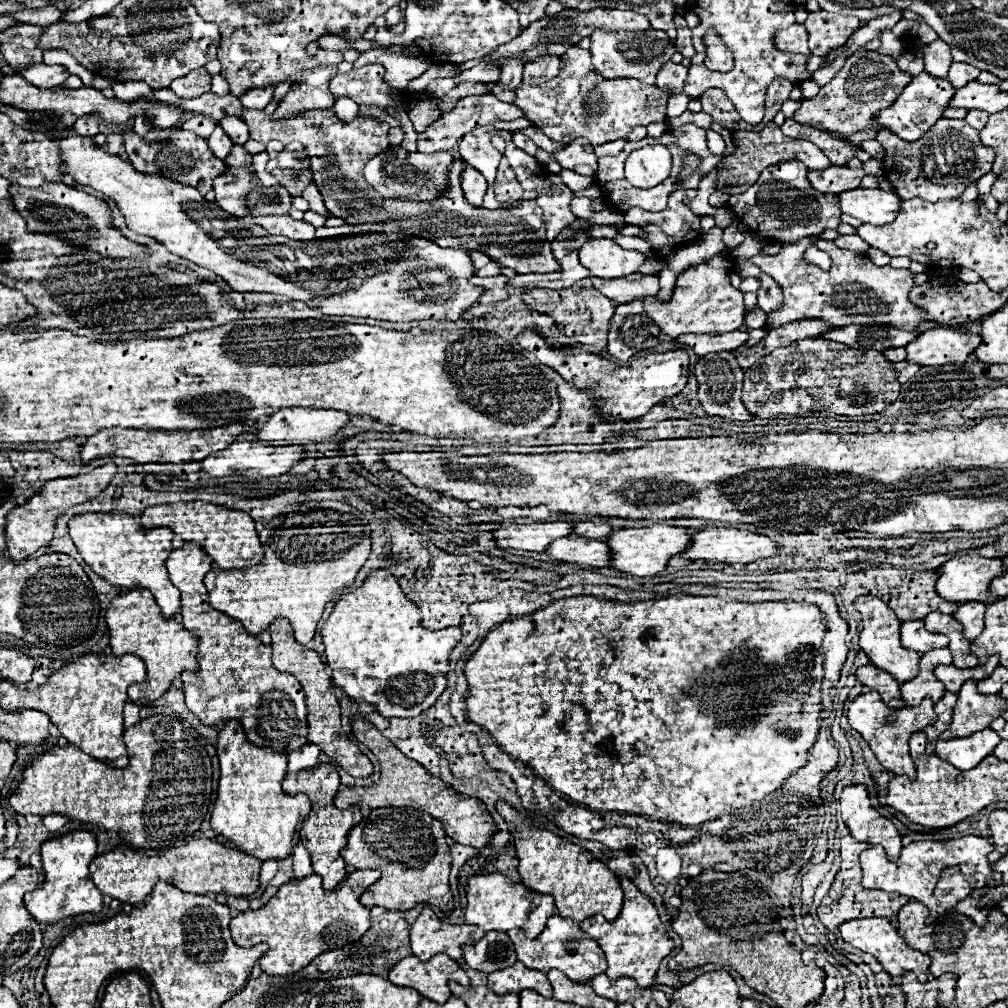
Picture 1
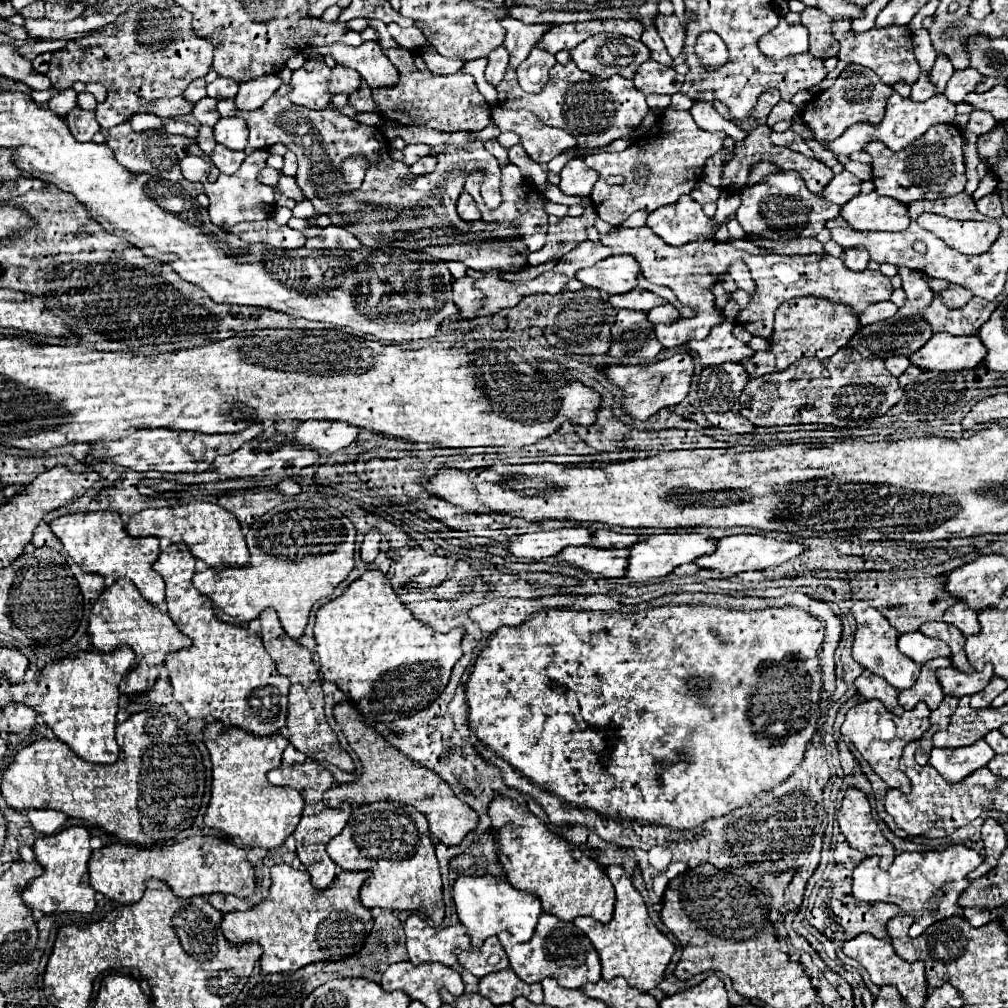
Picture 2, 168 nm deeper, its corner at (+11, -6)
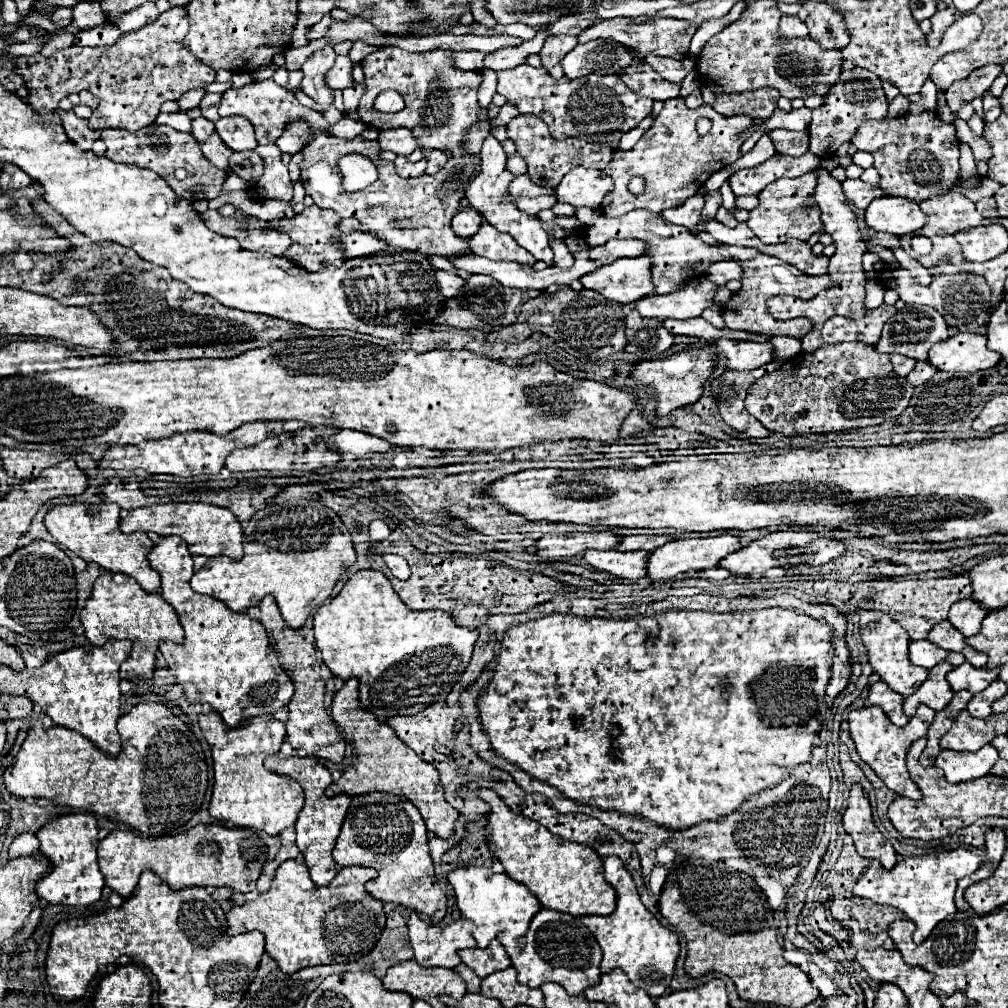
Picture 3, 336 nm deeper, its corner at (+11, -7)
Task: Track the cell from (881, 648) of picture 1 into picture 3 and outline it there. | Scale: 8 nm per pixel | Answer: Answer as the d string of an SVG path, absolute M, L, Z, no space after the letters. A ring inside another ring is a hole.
M857 610L859 614L859 634L861 634L861 642L867 648L869 654L869 664L873 666L873 670L881 676L883 682L889 684L891 690L909 696L913 694L927 678L927 670L921 666L911 664L909 654L907 654L907 644L909 644L909 634L903 630L901 624L897 624L893 618L889 618L885 612L877 612L877 610Z

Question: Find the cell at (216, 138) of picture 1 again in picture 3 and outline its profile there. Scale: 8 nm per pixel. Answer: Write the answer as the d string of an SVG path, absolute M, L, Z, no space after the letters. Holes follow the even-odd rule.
M195 118L195 120L193 120L193 130L191 130L191 134L197 138L199 144L203 144L213 132L215 132L215 124L213 124L213 122L209 122L209 120L205 120L205 118Z

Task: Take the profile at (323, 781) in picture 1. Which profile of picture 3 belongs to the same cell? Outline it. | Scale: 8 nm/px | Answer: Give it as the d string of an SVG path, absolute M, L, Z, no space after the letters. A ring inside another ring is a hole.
M275 754L275 756L269 756L265 760L265 768L275 772L275 774L285 774L285 776L297 780L301 784L301 788L305 790L305 808L301 810L299 820L295 824L297 848L305 858L305 864L307 864L309 874L311 874L311 880L317 886L327 886L335 878L335 874L339 870L339 866L331 858L331 850L333 850L335 840L339 836L339 830L341 830L343 818L347 814L347 808L351 804L351 796L339 794L337 802L335 802L335 798L325 796L325 788L329 788L333 780L331 780L331 772L323 766L323 762L319 758L299 758L299 756L285 758L281 754Z

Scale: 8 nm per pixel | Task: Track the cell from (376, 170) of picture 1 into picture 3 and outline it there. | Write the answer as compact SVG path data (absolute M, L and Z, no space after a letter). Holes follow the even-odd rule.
M431 150L427 158L429 158L429 160L427 160L427 170L425 170L425 172L427 172L427 174L435 174L437 170L441 170L441 168L445 166L449 154L447 154L447 152L441 152L441 150Z

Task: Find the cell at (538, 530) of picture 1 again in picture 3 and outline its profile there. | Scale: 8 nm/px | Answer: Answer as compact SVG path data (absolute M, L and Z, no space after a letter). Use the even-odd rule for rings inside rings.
M611 530L605 532L573 532L573 534L545 534L535 542L535 554L543 560L559 560L579 556L589 548L611 550L619 536Z

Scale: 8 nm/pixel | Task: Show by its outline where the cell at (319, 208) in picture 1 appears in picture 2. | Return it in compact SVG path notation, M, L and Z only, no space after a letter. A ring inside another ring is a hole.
M281 173L281 175L279 175L279 183L277 183L275 191L283 193L283 195L287 195L287 197L295 199L295 201L303 201L303 191L297 187L295 177L287 177L287 175L283 175L283 173Z

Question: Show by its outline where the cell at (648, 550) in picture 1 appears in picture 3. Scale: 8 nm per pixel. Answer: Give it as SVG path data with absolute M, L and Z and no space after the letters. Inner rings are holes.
M723 532L719 536L707 536L707 538L689 538L689 540L669 540L663 546L655 548L649 554L647 560L647 576L651 580L671 580L677 574L683 574L687 570L705 570L715 568L721 558L741 548L741 542L731 532Z

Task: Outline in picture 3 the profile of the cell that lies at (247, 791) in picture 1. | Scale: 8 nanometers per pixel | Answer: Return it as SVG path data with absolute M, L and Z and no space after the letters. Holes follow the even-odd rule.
M209 712L199 716L199 726L205 740L211 746L213 759L213 798L209 804L211 816L219 824L233 828L263 830L269 836L279 836L281 830L295 826L299 812L303 810L303 788L287 776L265 770L263 760L279 752L285 740L285 724L273 716L257 716L245 720L241 726L229 728L219 714Z

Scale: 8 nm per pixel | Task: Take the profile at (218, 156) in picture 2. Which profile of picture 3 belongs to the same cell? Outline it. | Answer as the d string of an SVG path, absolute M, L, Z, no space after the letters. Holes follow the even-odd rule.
M217 134L209 136L207 142L201 144L201 152L203 152L203 156L205 156L211 164L215 164L215 166L221 168L221 170L227 170L229 158L231 158L231 154L233 154L233 150L227 148L227 146L219 140Z

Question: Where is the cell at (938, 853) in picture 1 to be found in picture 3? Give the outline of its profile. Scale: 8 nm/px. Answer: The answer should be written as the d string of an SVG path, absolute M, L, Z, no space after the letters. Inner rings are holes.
M955 848L949 852L905 858L897 862L895 868L891 870L885 870L877 860L873 860L859 876L853 888L853 894L859 898L869 898L877 904L895 906L901 912L905 912L907 918L913 920L917 926L913 934L913 942L921 944L945 916L957 912L953 902L957 880L973 874L979 866L981 866L981 858L967 848Z

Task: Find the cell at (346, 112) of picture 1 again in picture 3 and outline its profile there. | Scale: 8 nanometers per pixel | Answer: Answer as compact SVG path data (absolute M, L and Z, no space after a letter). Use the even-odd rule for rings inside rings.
M353 84L351 88L345 88L343 90L343 102L345 102L345 112L347 112L347 116L355 116L357 114L357 100L363 96L363 92L365 92L365 86L361 86L361 84Z

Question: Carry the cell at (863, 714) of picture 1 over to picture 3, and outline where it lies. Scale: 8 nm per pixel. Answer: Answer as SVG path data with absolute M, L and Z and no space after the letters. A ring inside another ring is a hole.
M867 706L867 708L861 708L861 710L853 710L849 714L849 732L851 732L851 738L857 746L857 752L861 756L863 762L867 762L875 774L885 782L885 786L893 792L897 792L899 796L907 796L907 798L913 798L913 800L919 800L921 798L921 792L919 788L913 784L913 780L909 778L909 772L907 772L907 766L905 766L905 754L909 750L909 746L923 738L927 734L927 728L931 726L933 722L933 716L935 716L935 710L931 710L929 706L919 706L915 716L909 718L909 722L905 726L895 726L887 714L877 708L877 706Z

